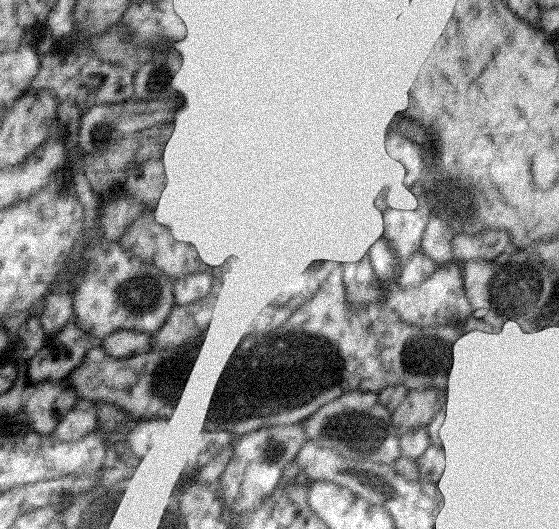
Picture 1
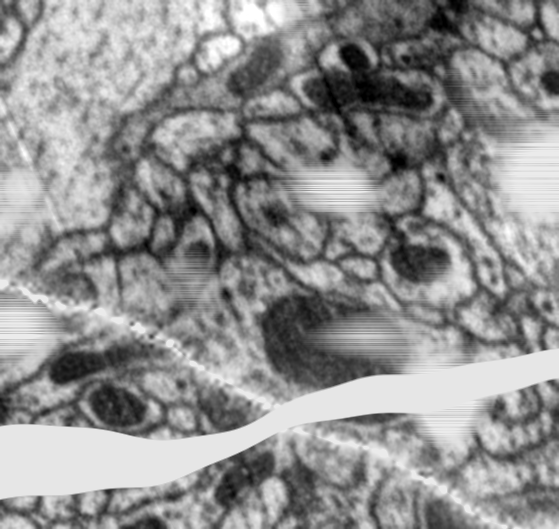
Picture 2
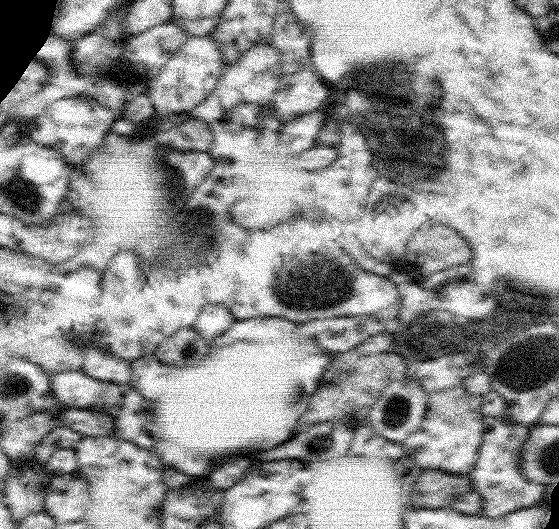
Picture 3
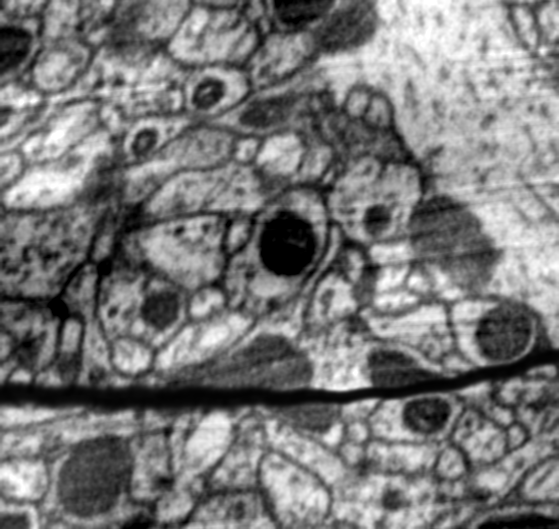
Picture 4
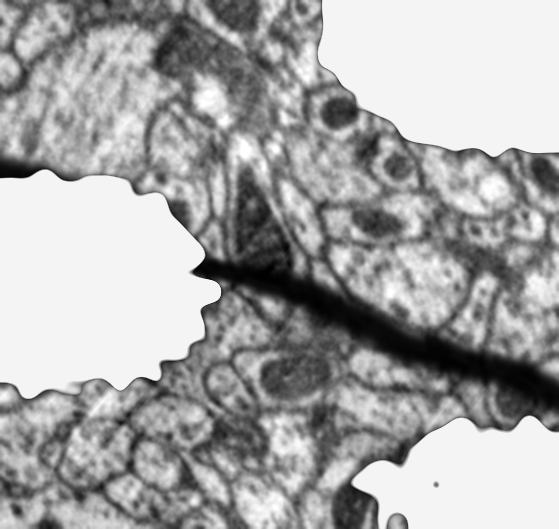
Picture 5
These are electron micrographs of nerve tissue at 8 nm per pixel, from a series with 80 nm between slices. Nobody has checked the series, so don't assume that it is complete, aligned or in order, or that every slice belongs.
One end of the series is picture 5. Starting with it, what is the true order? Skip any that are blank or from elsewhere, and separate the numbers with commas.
5, 3, 4, 1, 2

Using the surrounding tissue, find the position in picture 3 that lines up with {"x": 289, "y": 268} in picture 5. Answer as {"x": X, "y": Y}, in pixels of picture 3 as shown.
{"x": 283, "y": 303}

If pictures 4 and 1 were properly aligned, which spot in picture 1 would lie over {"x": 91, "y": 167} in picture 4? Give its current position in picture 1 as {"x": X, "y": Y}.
{"x": 51, "y": 168}

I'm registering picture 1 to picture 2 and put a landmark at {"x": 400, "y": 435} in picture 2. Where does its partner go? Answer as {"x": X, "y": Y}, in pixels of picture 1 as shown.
{"x": 204, "y": 437}

